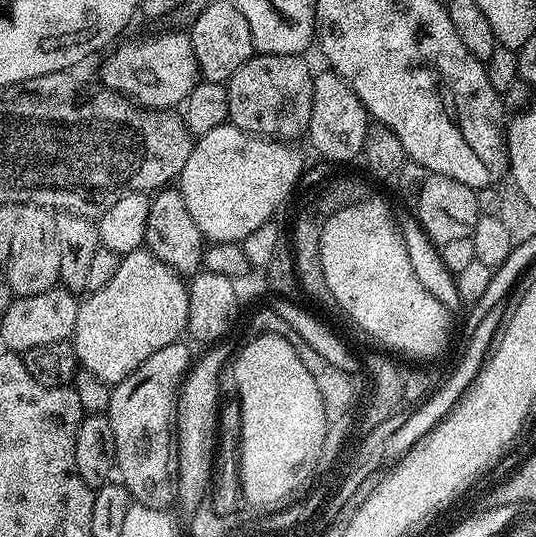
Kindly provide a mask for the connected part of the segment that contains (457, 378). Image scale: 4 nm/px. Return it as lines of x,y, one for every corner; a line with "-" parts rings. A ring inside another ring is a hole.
502,307
494,308
485,313
484,316
478,317
474,322
475,329
471,332
471,341
467,344
467,349
463,352
463,357
459,360
459,365
455,368
455,373
428,398
427,401
420,403
415,413
408,415
399,430
391,437
387,443
386,451
388,453
402,454
408,452
417,442
417,438
421,438
429,430
433,430
433,426
437,426
437,422
441,422
449,414
449,410
455,407
455,403
461,398
461,394
473,382
473,378
478,374
479,367
483,365
483,361
487,359
492,347
493,341
496,339
497,333
501,328
501,321
504,319
505,312

